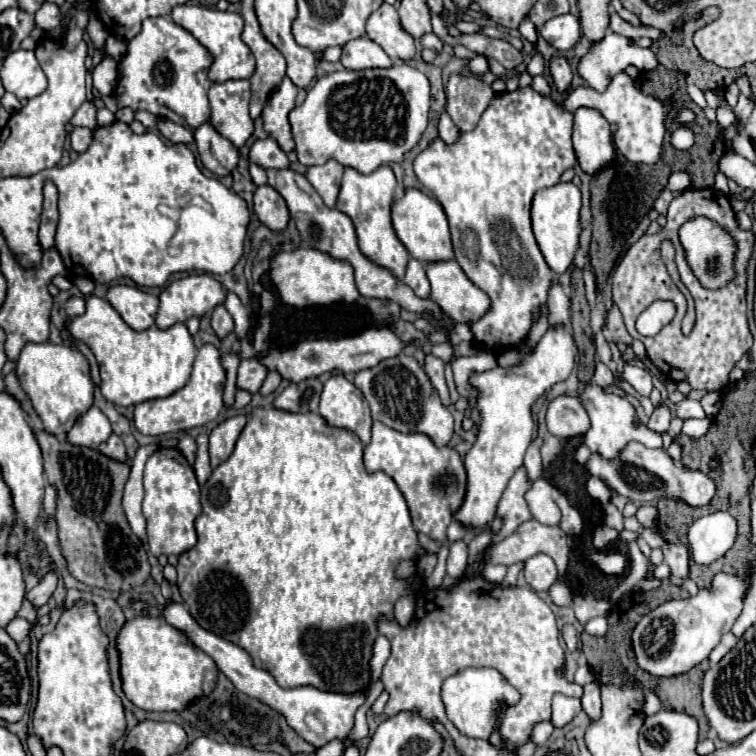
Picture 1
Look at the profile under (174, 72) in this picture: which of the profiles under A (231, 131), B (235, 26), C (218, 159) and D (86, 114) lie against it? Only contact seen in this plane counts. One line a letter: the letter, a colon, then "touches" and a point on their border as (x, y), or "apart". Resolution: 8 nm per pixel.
A: touches (208, 102)
B: touches (199, 43)
C: touches (201, 124)
D: apart

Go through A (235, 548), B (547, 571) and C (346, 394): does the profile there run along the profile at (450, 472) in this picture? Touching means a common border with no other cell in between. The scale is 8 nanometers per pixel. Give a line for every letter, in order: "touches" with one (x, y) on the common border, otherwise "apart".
A: touches (395, 485)
B: apart
C: touches (370, 434)

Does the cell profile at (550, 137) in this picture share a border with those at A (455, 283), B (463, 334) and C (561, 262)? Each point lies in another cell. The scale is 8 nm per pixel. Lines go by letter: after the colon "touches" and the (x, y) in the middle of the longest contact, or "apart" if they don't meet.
A: touches (477, 287)
B: touches (472, 332)
C: touches (533, 232)

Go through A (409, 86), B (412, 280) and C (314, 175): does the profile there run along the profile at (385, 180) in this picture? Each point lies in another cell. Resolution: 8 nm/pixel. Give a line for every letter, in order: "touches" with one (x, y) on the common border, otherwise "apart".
A: touches (366, 173)
B: touches (405, 268)
C: touches (339, 186)

